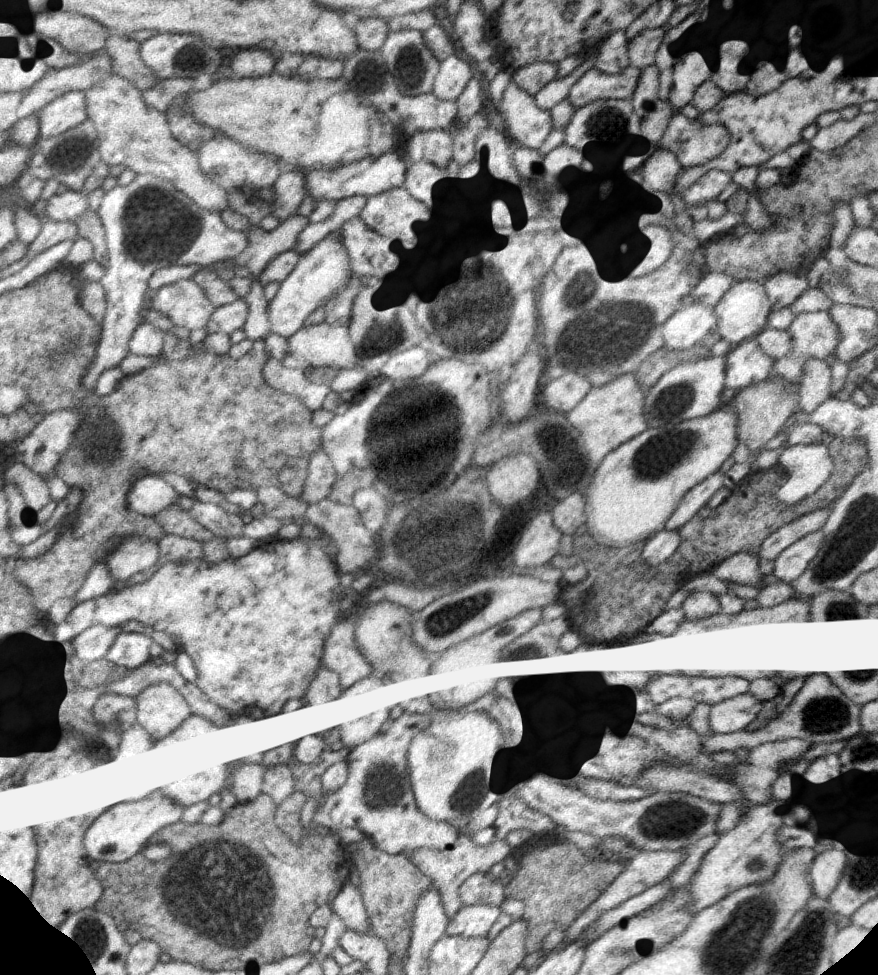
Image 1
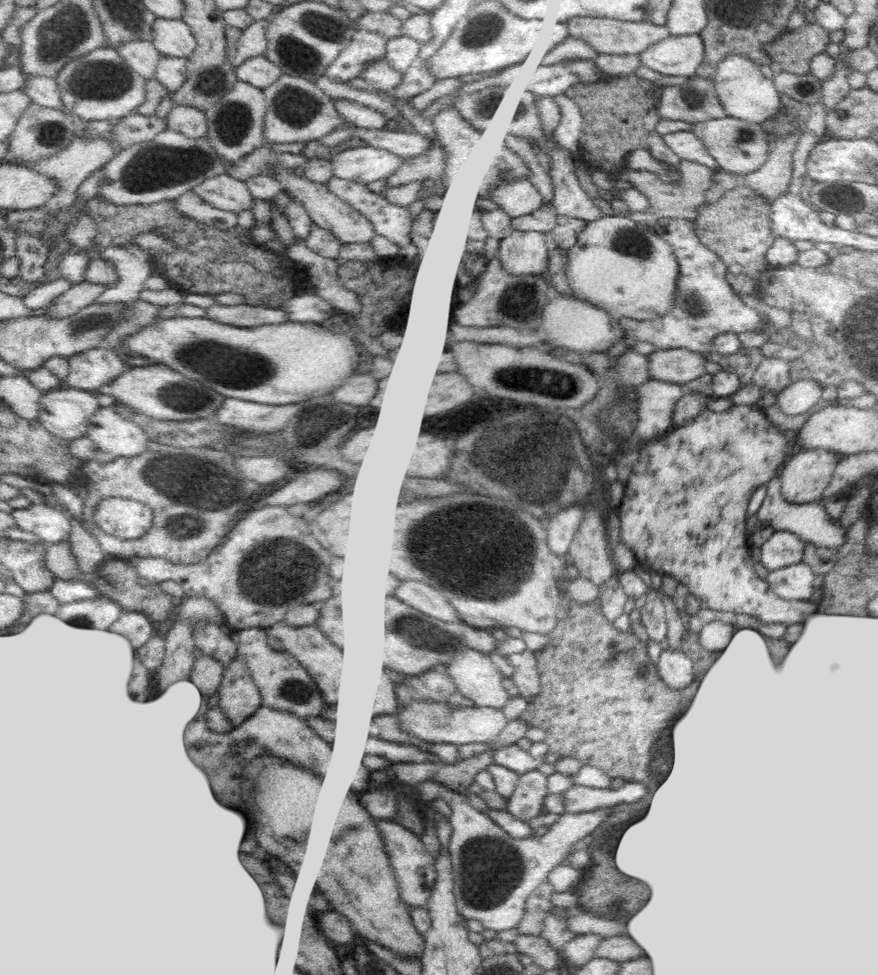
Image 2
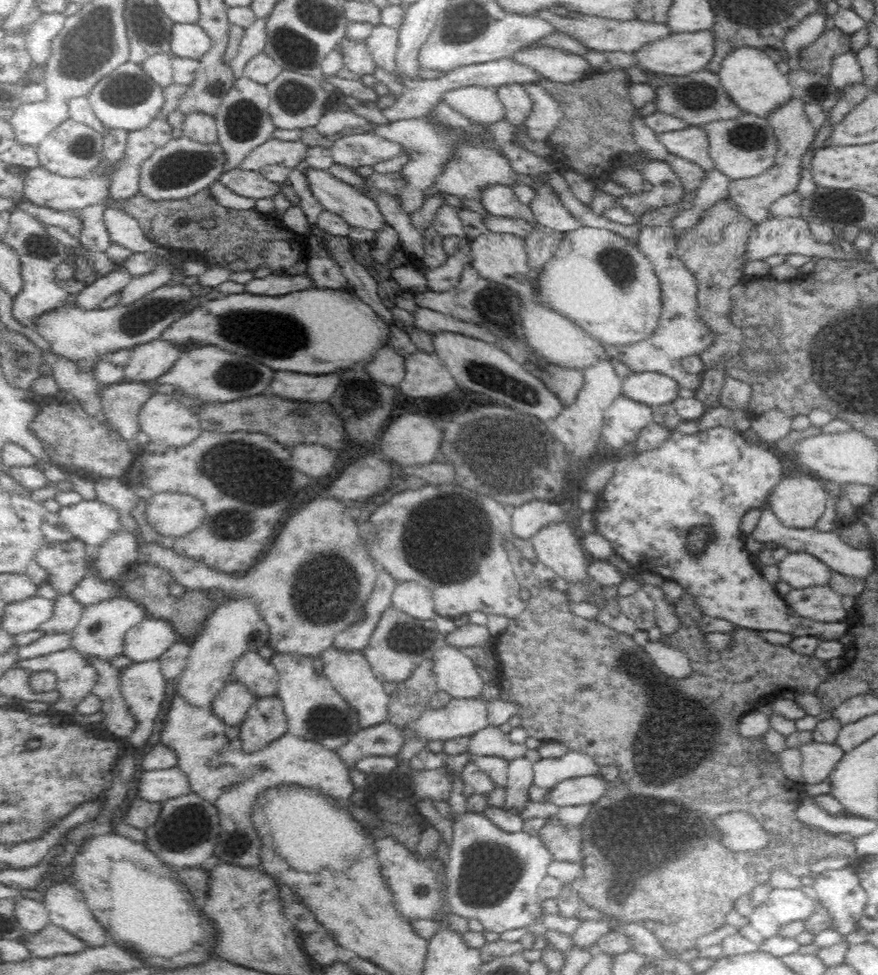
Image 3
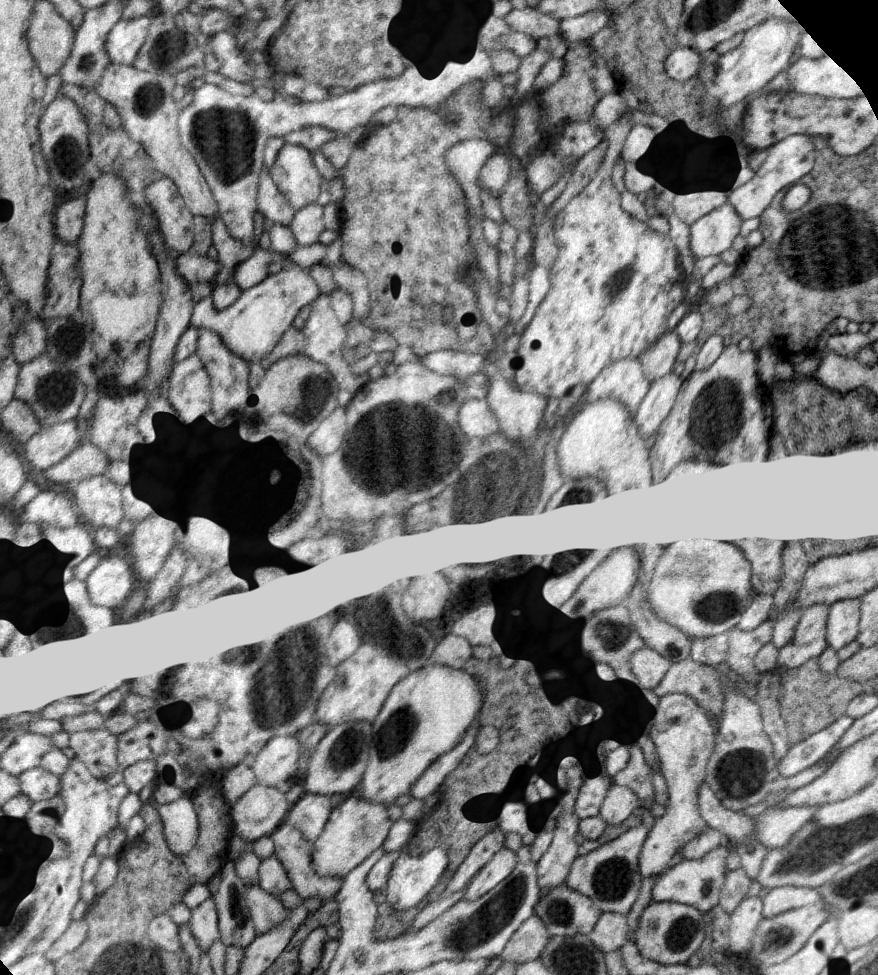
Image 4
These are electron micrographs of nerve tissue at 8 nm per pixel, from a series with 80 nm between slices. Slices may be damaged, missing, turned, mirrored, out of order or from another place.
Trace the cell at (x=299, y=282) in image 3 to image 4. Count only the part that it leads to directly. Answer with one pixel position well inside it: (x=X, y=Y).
(x=427, y=783)

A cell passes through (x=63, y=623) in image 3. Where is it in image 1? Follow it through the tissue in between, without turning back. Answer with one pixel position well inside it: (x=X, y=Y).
(x=653, y=126)

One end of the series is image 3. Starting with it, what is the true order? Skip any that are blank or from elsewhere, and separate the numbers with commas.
3, 2, 1, 4

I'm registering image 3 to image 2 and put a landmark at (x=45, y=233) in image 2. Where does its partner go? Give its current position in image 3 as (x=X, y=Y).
(x=88, y=235)

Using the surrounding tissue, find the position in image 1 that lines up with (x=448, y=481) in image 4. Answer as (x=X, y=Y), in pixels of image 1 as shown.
(x=436, y=491)

